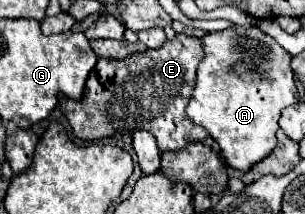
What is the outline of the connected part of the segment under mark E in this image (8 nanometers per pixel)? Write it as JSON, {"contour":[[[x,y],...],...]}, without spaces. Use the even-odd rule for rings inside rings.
{"contour":[[[175,35],[173,41],[167,41],[159,49],[147,49],[143,53],[129,55],[121,61],[105,61],[99,59],[95,69],[89,73],[83,97],[81,99],[71,99],[61,95],[59,97],[59,107],[69,119],[75,137],[83,141],[97,141],[103,137],[111,137],[115,133],[135,133],[139,129],[145,129],[155,135],[157,145],[161,151],[177,151],[185,149],[189,143],[197,143],[205,137],[205,131],[197,125],[191,123],[191,119],[185,113],[185,105],[193,93],[195,87],[195,71],[197,65],[203,59],[203,49],[197,37],[187,37],[187,35]]]}

